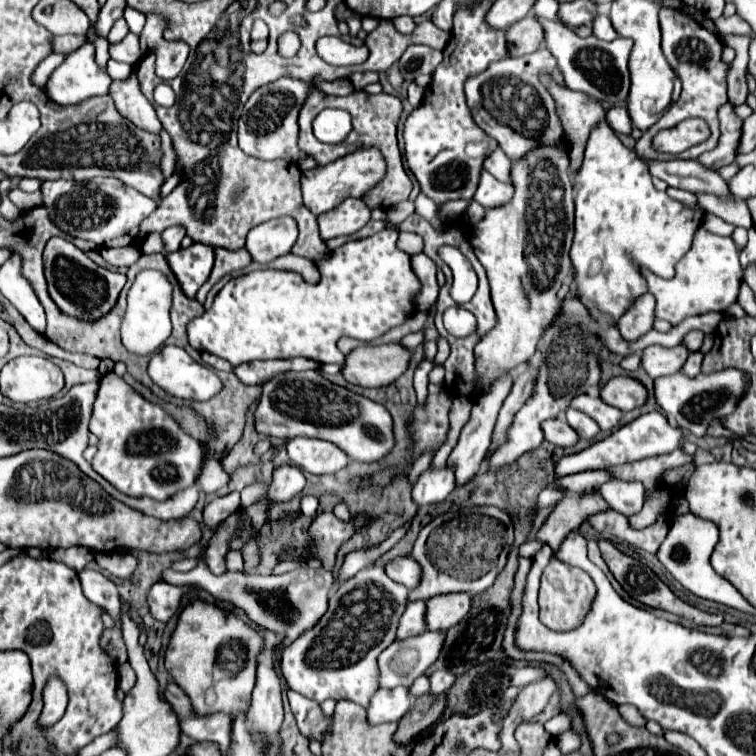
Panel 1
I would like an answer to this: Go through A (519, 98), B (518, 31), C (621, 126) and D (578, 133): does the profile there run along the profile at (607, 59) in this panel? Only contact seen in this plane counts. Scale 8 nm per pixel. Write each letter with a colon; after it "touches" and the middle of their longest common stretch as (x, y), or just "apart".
A: touches (556, 63)
B: touches (542, 29)
C: touches (616, 104)
D: touches (582, 91)

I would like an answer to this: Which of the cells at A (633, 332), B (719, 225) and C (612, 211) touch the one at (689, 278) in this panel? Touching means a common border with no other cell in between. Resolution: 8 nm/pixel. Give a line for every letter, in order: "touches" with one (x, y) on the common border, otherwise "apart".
A: touches (654, 302)
B: touches (715, 233)
C: touches (679, 260)

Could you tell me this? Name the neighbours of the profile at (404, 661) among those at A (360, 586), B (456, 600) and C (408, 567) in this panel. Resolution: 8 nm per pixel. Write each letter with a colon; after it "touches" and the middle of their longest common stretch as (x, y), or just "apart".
A: touches (377, 663)
B: touches (435, 630)
C: apart

